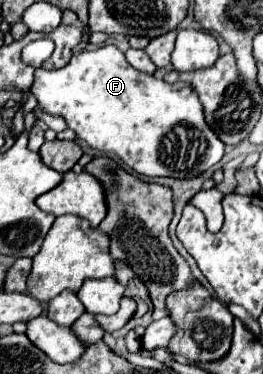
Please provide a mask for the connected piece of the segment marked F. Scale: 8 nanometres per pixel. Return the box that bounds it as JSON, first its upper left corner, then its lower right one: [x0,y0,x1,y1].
[31,43,225,177]

